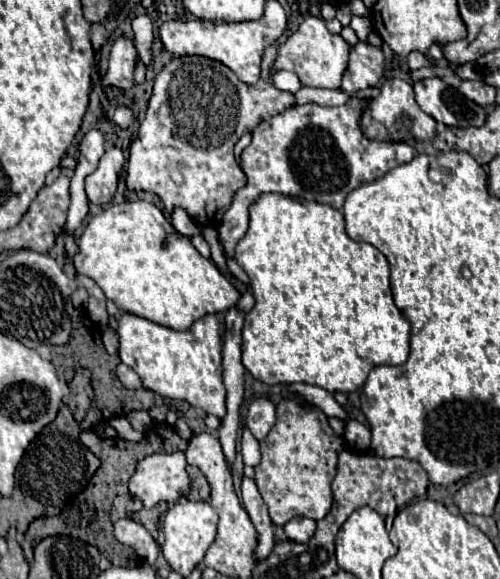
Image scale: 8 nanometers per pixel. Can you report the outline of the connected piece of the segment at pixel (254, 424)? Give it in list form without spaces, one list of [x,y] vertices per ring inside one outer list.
[[[255,398],[249,404],[245,426],[251,430],[251,434],[257,440],[263,440],[269,434],[269,430],[275,426],[275,422],[277,422],[277,410],[269,398]]]

